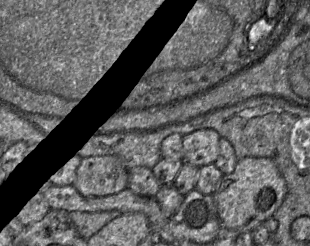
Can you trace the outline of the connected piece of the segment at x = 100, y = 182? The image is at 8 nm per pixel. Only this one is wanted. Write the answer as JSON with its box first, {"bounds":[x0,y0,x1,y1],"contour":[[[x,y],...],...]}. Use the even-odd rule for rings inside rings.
{"bounds":[73,155,129,197],"contour":[[[116,155],[84,160],[73,187],[83,197],[105,197],[128,187],[129,169]]]}

